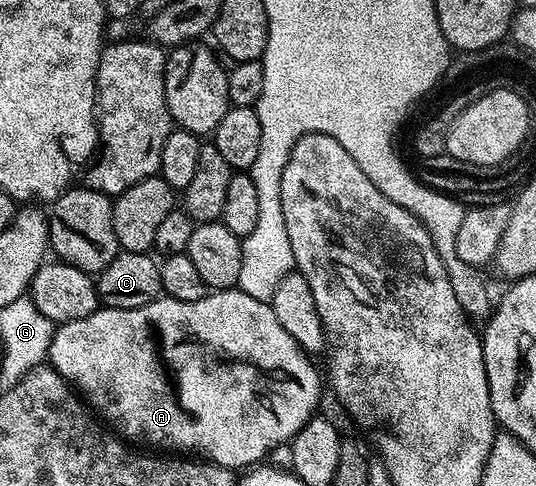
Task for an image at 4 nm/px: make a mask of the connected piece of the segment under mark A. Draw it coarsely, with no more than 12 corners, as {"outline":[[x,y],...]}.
{"outline":[[239,287],[97,307],[46,360],[117,437],[233,470],[320,378]]}

